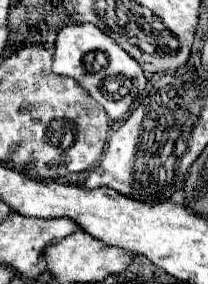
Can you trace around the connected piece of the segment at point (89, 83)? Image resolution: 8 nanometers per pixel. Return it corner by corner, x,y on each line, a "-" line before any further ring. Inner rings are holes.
71,24
57,34
53,72
75,78
105,108
111,120
123,118
131,110
135,96
143,92
147,84
139,62
93,24

